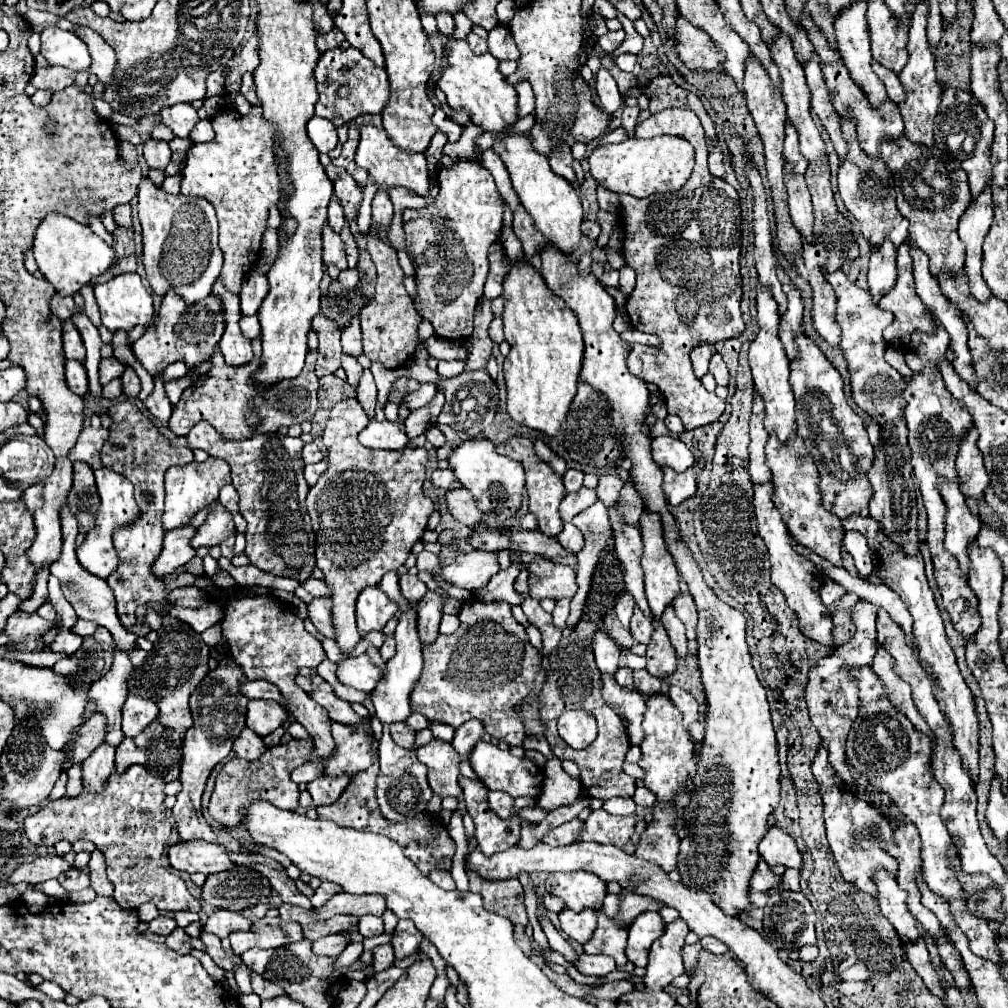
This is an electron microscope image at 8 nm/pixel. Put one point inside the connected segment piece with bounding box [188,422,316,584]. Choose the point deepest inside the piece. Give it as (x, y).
(267, 469)

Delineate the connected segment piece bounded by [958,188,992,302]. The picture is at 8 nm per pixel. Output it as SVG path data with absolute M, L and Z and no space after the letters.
M986 188L978 198L970 202L960 218L958 234L966 244L966 264L964 270L970 280L970 292L976 300L986 302L990 298L990 288L982 278L982 242L992 224L992 194Z

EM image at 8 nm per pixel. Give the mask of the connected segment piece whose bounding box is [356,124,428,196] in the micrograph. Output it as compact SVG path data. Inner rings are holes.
M372 124L362 126L362 136L360 136L358 152L356 152L356 164L360 168L366 168L370 178L384 190L392 186L404 186L420 196L428 194L428 166L426 166L424 154L408 152L394 146L382 128L376 128Z

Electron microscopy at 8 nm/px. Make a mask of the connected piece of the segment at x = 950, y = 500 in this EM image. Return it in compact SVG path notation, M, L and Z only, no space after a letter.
M938 480L938 492L946 504L946 550L952 552L962 568L962 574L968 576L970 562L966 558L966 548L980 532L980 520L966 506L966 498L960 492L958 480Z

